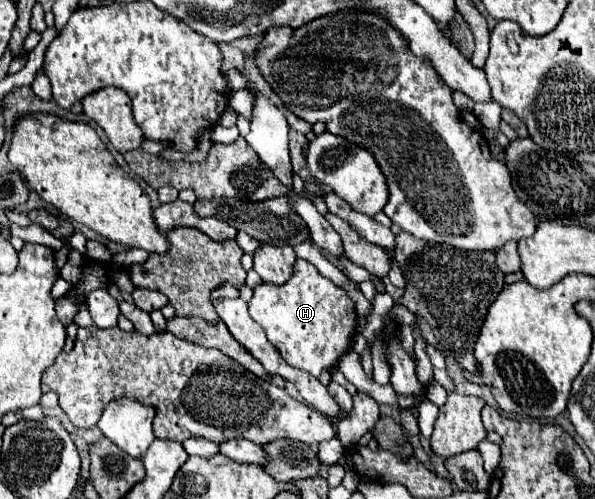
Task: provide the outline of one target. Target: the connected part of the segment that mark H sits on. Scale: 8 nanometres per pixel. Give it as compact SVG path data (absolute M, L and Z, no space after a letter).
M296 258L294 274L286 284L258 284L248 302L248 310L284 360L314 376L332 370L340 362L352 348L358 328L358 316L354 302L350 302L350 294L346 294L342 286L334 286L334 282L322 278L322 274L302 258Z

